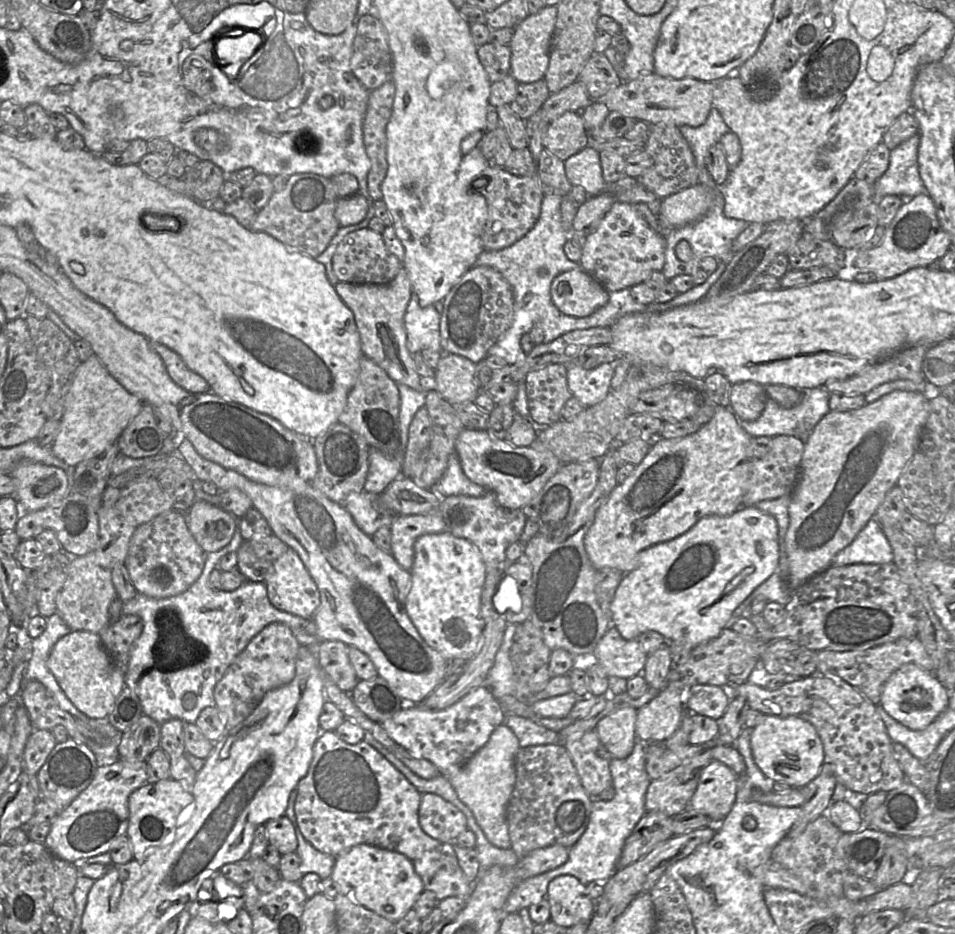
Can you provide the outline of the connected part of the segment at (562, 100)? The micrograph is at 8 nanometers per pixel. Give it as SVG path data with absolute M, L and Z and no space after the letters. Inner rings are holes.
M578 79L559 92L551 93L541 110L547 123L550 123L565 112L581 112L592 101L586 85Z

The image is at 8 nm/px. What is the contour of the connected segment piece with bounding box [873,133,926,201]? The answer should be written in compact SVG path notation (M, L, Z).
M917 133L890 151L887 170L873 184L875 200L885 195L897 195L905 201L905 199L926 192L918 168L919 142L920 136Z

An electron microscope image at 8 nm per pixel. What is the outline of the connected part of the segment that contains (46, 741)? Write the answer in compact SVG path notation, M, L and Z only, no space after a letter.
M34 730L29 736L23 754L22 770L29 775L37 775L57 744L50 730Z

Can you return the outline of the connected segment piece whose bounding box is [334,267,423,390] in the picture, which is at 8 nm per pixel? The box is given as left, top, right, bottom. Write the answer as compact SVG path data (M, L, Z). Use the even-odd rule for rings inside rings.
M401 267L395 278L386 285L339 281L334 288L354 315L363 355L382 368L395 383L402 383L414 390L422 390L421 377L415 371L412 356L406 347L404 315L412 288L405 268Z

